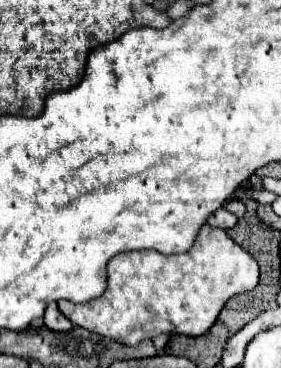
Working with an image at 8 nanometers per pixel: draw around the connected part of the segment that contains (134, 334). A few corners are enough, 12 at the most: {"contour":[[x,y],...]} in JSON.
{"contour":[[223,229],[127,251],[73,325],[123,345],[205,335],[257,261]]}

